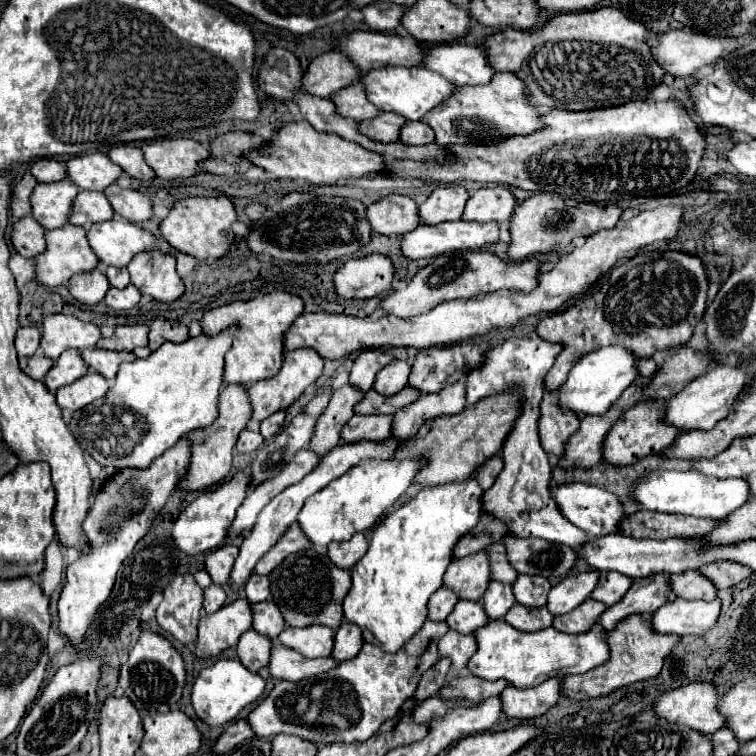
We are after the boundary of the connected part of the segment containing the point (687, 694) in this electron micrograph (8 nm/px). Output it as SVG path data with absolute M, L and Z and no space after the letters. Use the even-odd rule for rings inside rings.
M693 682L661 694L653 702L653 712L669 724L685 726L709 736L723 728L723 716L715 708L717 696L719 694L713 684Z

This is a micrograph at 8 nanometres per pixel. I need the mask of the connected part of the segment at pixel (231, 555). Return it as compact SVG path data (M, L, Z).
M225 544L225 546L219 546L215 548L213 552L205 554L205 560L203 560L203 568L207 570L207 574L211 576L213 584L219 584L223 586L227 580L229 580L229 572L231 572L231 566L235 562L235 556L237 556L239 548L233 546L233 544Z

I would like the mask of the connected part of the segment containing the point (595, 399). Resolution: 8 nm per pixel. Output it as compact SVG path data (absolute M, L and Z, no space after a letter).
M617 344L599 348L575 362L567 382L559 388L559 400L565 408L571 408L577 414L603 414L637 376L637 356L629 348L619 348Z

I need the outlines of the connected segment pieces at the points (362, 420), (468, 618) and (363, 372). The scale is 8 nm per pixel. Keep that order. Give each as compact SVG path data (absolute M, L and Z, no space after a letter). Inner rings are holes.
M355 414L345 424L345 428L341 432L341 440L343 442L359 442L359 440L379 442L379 440L387 440L387 438L391 438L391 424L393 424L393 416Z
M459 600L453 608L453 612L447 616L447 624L449 628L461 632L461 634L471 634L477 628L487 624L487 614L483 612L483 606L479 602L471 602L471 600Z
M363 350L353 362L351 376L349 376L351 384L355 388L359 388L361 392L369 392L377 372L393 360L395 360L393 354L387 354L387 352L381 352L381 350Z

